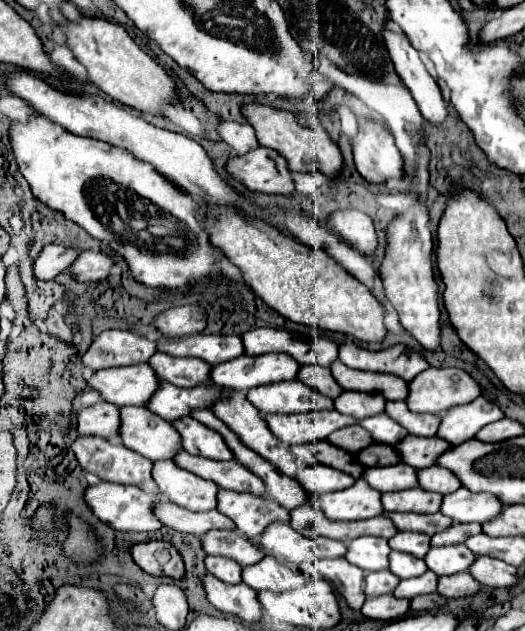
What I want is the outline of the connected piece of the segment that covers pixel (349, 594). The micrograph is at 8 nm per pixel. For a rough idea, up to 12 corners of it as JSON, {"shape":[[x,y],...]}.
{"shape":[[322,558],[316,570],[350,608],[360,610],[364,572],[346,558]]}

